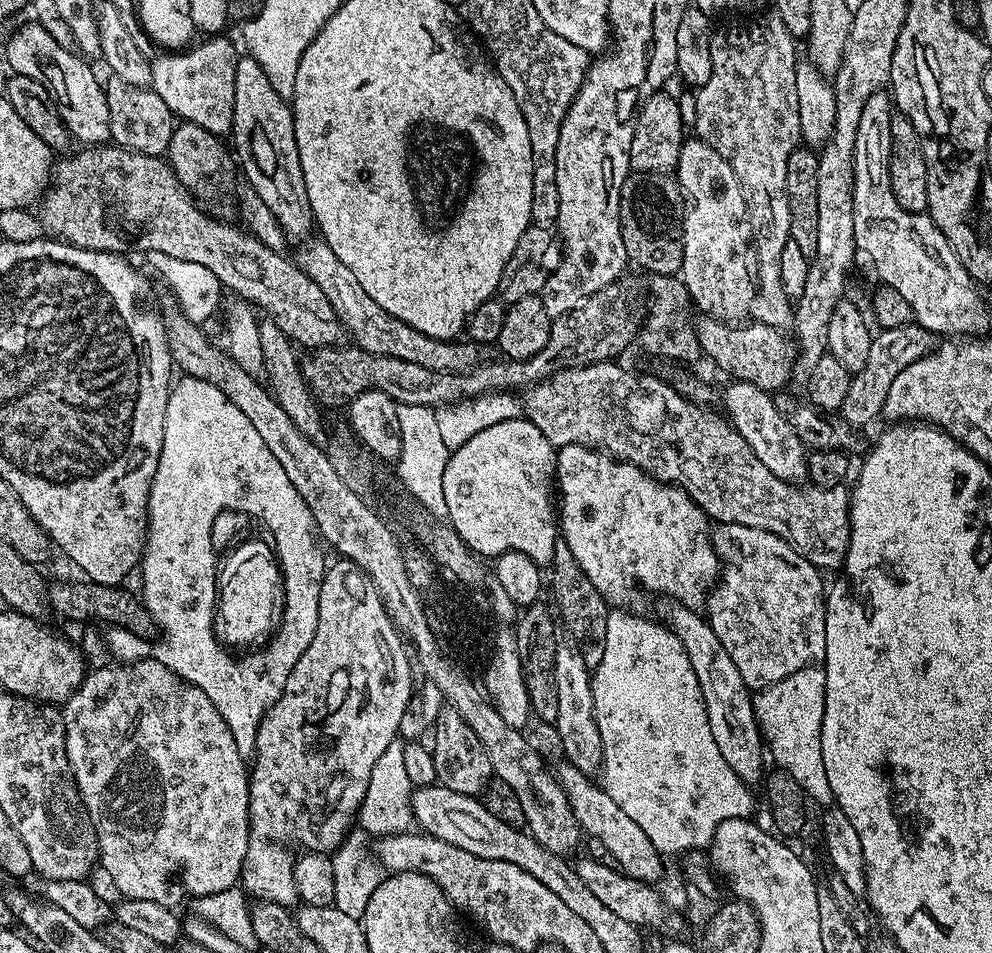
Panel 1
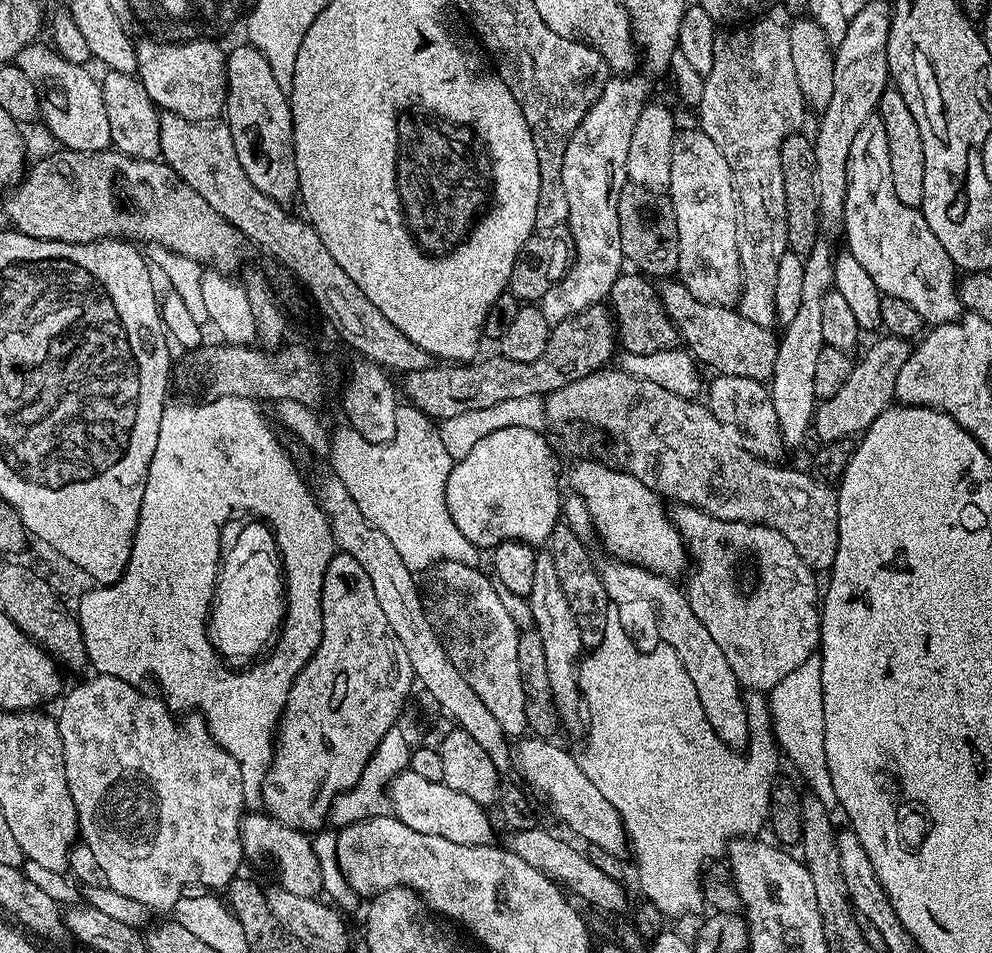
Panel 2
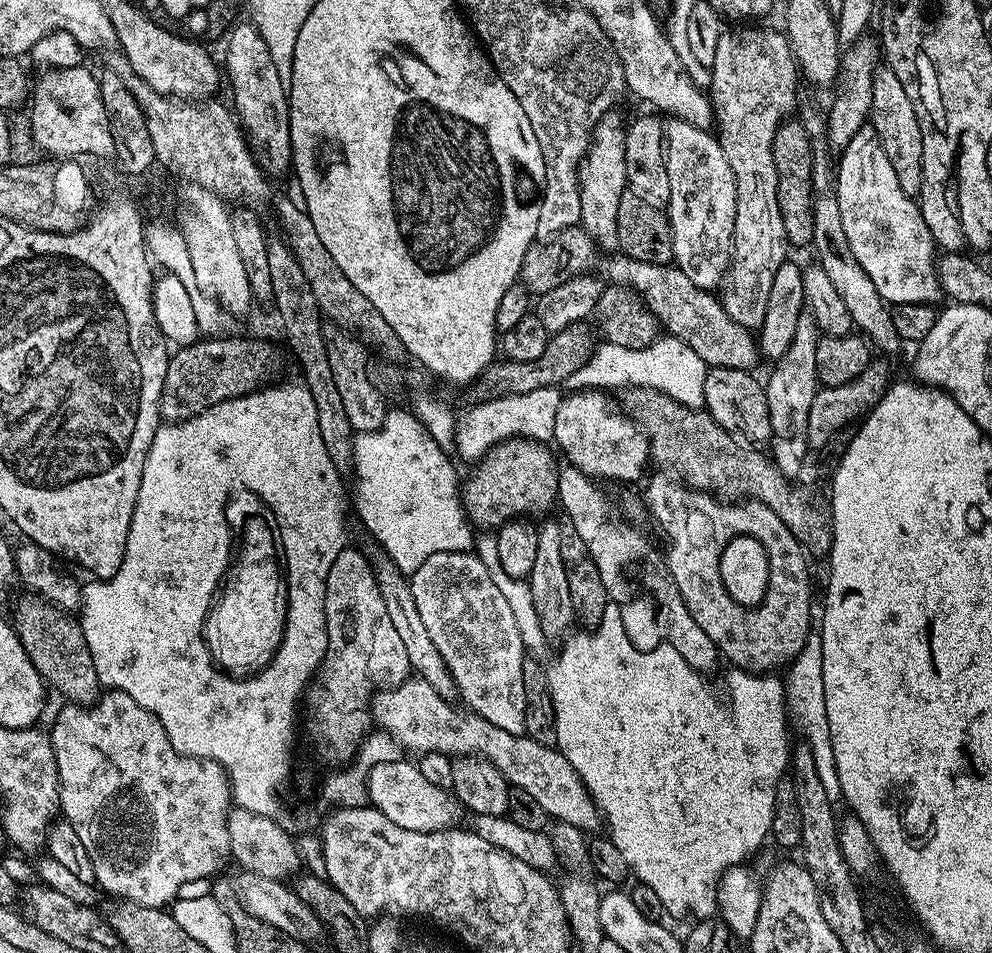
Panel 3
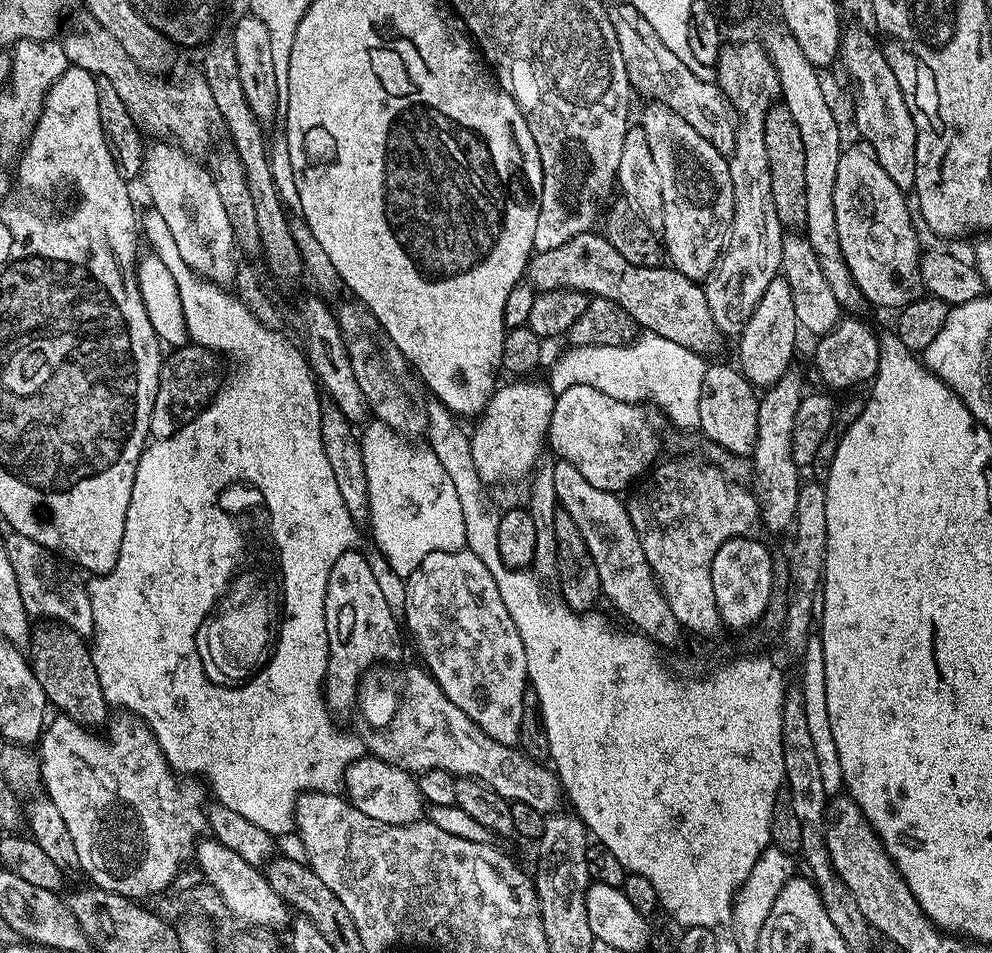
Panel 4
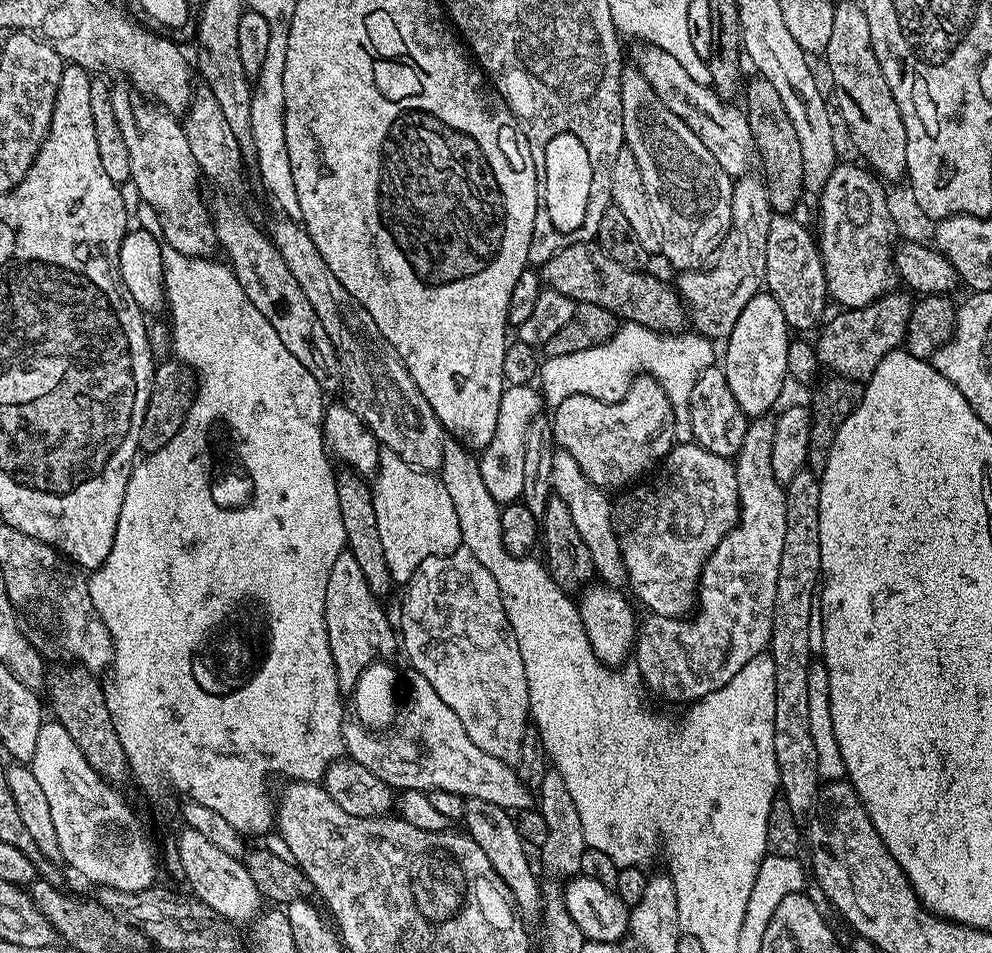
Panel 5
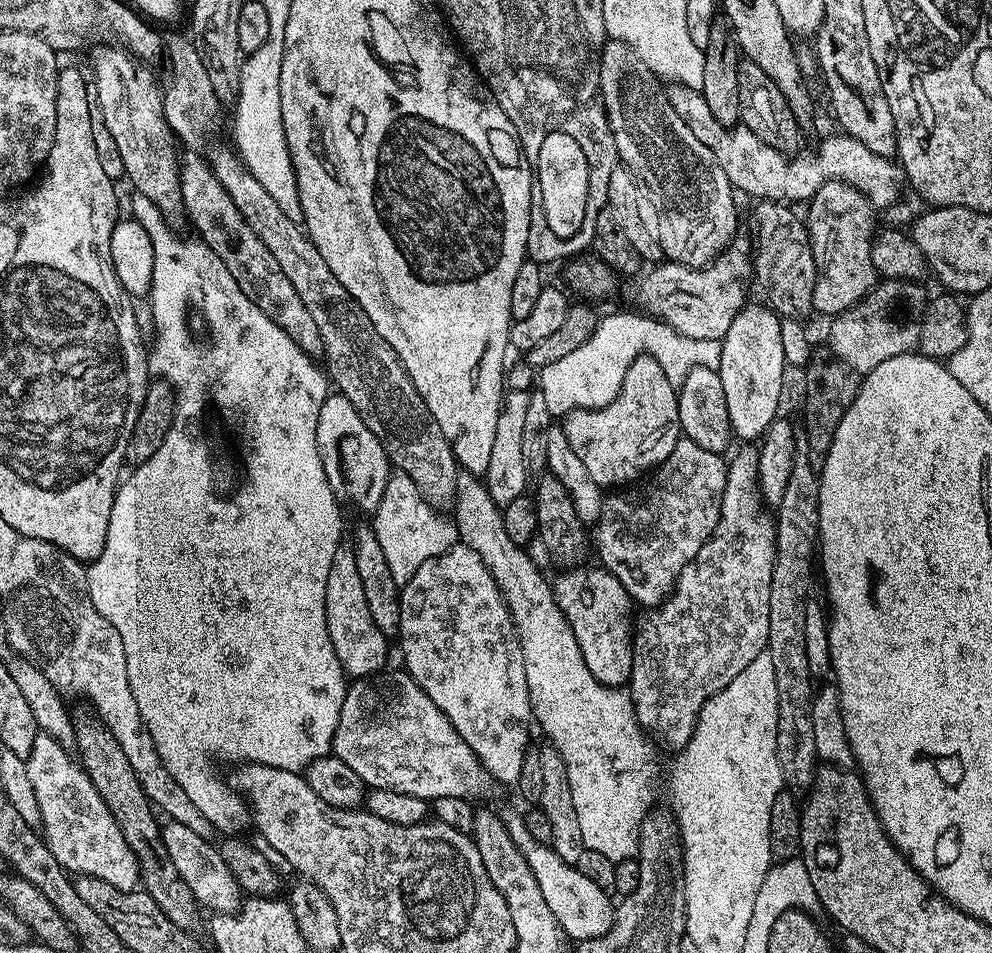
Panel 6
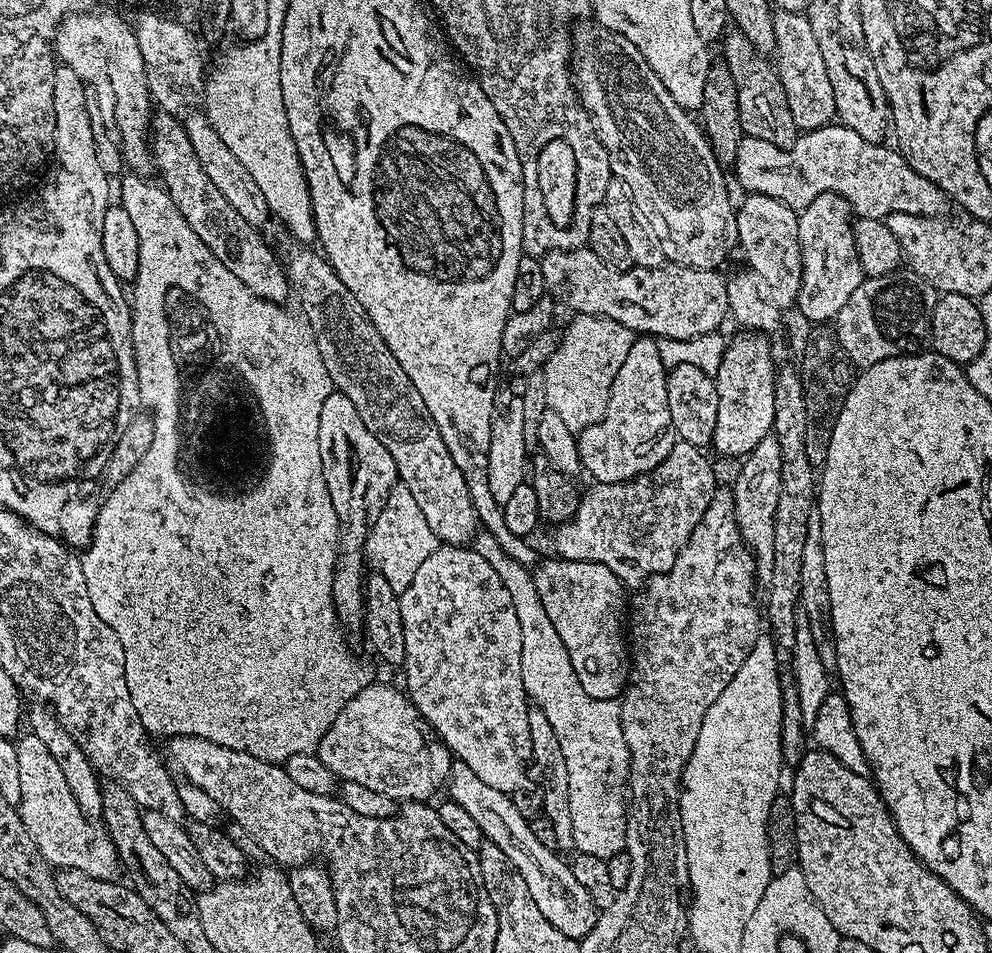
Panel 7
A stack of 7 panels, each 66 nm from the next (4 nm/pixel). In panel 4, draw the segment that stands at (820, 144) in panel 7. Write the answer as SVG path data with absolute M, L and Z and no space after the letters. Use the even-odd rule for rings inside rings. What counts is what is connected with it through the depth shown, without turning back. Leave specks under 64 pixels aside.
M629 7L628 12L620 12L611 17L614 34L618 38L618 46L622 50L622 58L626 62L628 81L637 93L640 92L649 101L656 101L666 106L686 126L694 126L702 138L709 140L722 154L731 153L736 141L736 125L738 117L735 108L724 99L724 93L715 83L700 80L690 69L668 49L666 42L654 34L654 26L638 14L638 10Z

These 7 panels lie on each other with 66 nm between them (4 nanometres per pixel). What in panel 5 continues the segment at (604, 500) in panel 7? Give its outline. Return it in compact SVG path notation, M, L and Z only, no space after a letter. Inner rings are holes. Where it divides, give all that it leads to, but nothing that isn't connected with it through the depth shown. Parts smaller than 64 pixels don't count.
M680 442L664 457L655 472L656 477L649 484L640 482L619 493L620 501L617 499L614 504L616 535L622 545L626 584L632 587L631 595L637 601L640 599L649 608L649 613L680 618L693 611L704 563L718 542L722 542L724 535L739 521L736 465L731 459L712 454L698 443Z

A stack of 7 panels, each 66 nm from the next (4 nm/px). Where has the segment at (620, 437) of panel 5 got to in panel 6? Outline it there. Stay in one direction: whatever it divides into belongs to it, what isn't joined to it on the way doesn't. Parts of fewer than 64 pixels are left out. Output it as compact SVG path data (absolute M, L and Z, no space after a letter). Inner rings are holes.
M642 354L630 364L623 378L620 393L605 407L572 411L563 419L562 427L574 454L590 473L590 478L602 488L618 488L637 481L642 472L647 473L670 456L681 437L677 389L663 373L662 366L650 355Z

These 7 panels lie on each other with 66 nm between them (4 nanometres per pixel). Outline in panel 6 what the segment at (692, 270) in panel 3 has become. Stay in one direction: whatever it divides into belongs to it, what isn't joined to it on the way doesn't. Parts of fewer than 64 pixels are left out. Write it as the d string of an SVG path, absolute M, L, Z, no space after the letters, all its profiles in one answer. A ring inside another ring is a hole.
M609 39L603 49L607 53L604 69L600 71L600 97L614 136L617 159L634 176L637 193L653 213L656 222L656 237L669 261L690 268L703 268L712 263L737 235L736 200L732 183L726 178L722 166L694 138L690 126L670 106L665 85L653 74L650 66L626 46L626 42Z

